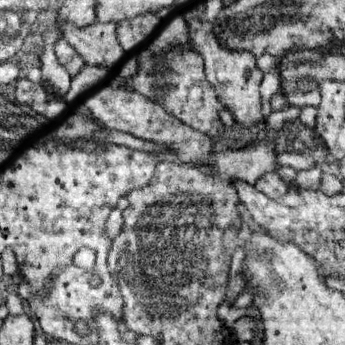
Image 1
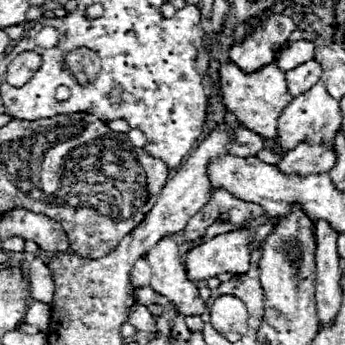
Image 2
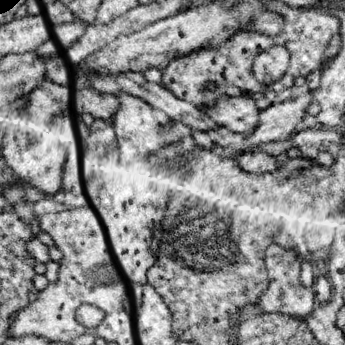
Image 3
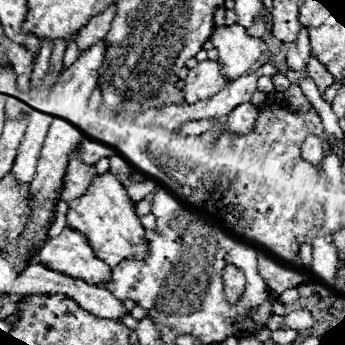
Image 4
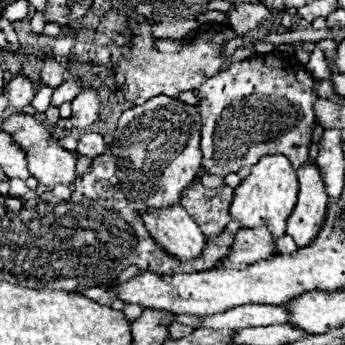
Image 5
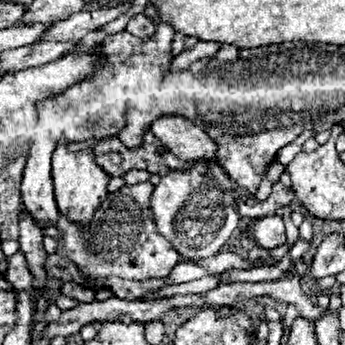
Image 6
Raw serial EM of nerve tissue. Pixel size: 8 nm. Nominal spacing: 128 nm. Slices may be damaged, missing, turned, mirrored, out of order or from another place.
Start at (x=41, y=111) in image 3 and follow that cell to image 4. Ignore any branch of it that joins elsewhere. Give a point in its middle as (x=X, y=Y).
(x=80, y=175)

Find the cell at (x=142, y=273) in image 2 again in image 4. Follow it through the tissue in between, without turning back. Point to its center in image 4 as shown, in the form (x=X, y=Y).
(x=243, y=118)

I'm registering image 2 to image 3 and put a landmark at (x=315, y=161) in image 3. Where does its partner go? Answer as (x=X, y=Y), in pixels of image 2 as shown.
(x=117, y=318)

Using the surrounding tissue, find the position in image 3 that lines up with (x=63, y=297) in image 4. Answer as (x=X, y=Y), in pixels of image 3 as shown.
(x=9, y=207)

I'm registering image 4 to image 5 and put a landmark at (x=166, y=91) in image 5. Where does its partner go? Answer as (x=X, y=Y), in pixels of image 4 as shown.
(x=244, y=221)

